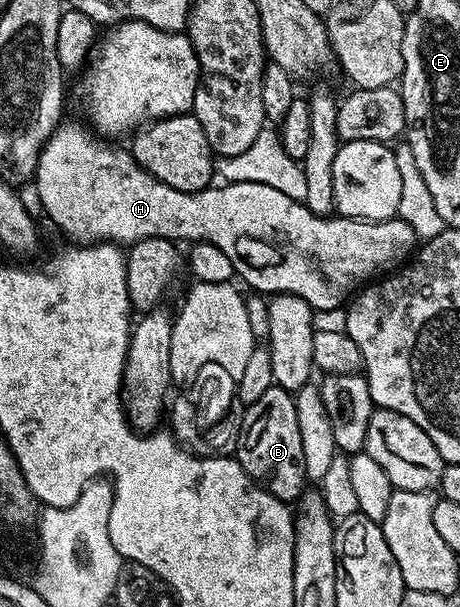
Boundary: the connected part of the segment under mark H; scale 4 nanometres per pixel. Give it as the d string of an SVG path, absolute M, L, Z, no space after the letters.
M67 121L58 124L56 131L50 135L45 146L41 148L37 172L35 174L35 191L41 200L41 213L44 216L49 216L53 220L54 227L59 232L66 233L70 237L68 239L70 242L116 243L118 246L128 247L134 245L137 241L151 239L152 237L162 237L174 243L182 243L181 241L185 241L184 243L205 241L208 245L219 247L219 251L223 251L223 255L227 255L227 259L231 259L234 274L238 278L242 277L250 285L250 290L256 291L261 295L290 293L296 297L301 297L315 311L337 308L340 310L366 283L372 282L374 279L384 278L386 275L400 269L402 265L406 264L414 256L415 250L418 248L419 238L415 231L399 216L392 217L386 221L359 221L355 217L342 217L340 215L320 217L312 213L303 201L291 199L291 195L283 195L281 191L275 191L275 187L267 187L267 183L235 183L234 181L230 181L228 183L218 184L216 187L204 189L198 193L175 191L175 187L167 187L167 183L155 179L155 175L147 172L135 160L132 152L128 148L112 149L109 146L112 144L94 133L92 128L86 127L84 124L81 126L77 121Z

